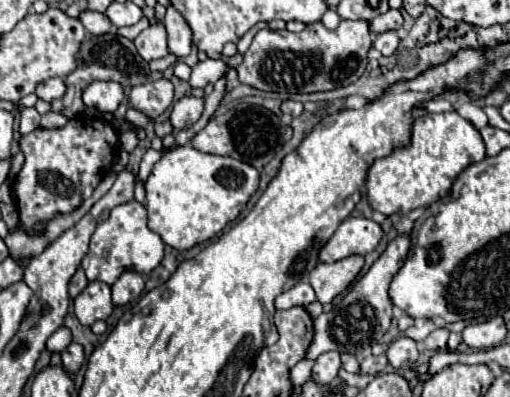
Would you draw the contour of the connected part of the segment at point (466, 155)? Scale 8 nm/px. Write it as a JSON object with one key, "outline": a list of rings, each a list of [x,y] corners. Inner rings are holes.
{"outline":[[[442,112],[442,114],[422,114],[414,120],[414,128],[412,128],[412,142],[410,146],[404,148],[396,148],[390,156],[378,158],[374,160],[374,164],[368,170],[368,202],[374,210],[382,212],[384,216],[392,216],[392,214],[408,214],[414,208],[428,208],[430,204],[438,202],[440,198],[450,196],[450,188],[454,184],[454,180],[458,178],[458,174],[474,162],[480,162],[486,156],[486,148],[484,148],[484,140],[480,136],[480,132],[466,120],[462,118],[458,112]]]}

